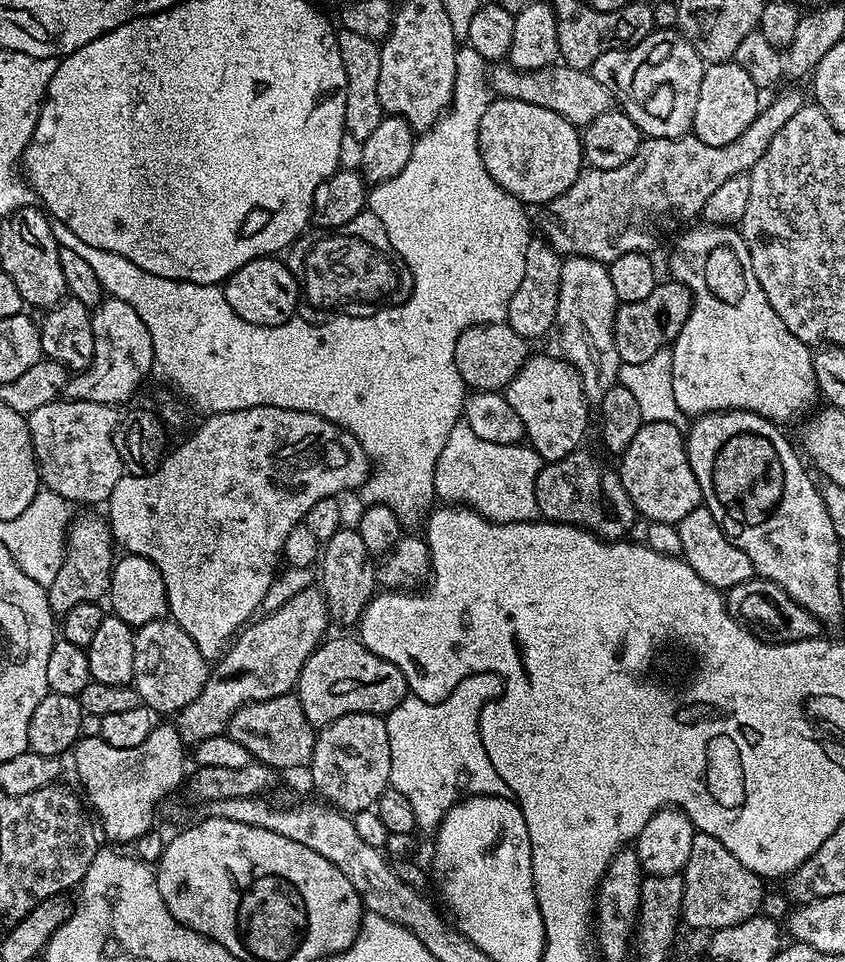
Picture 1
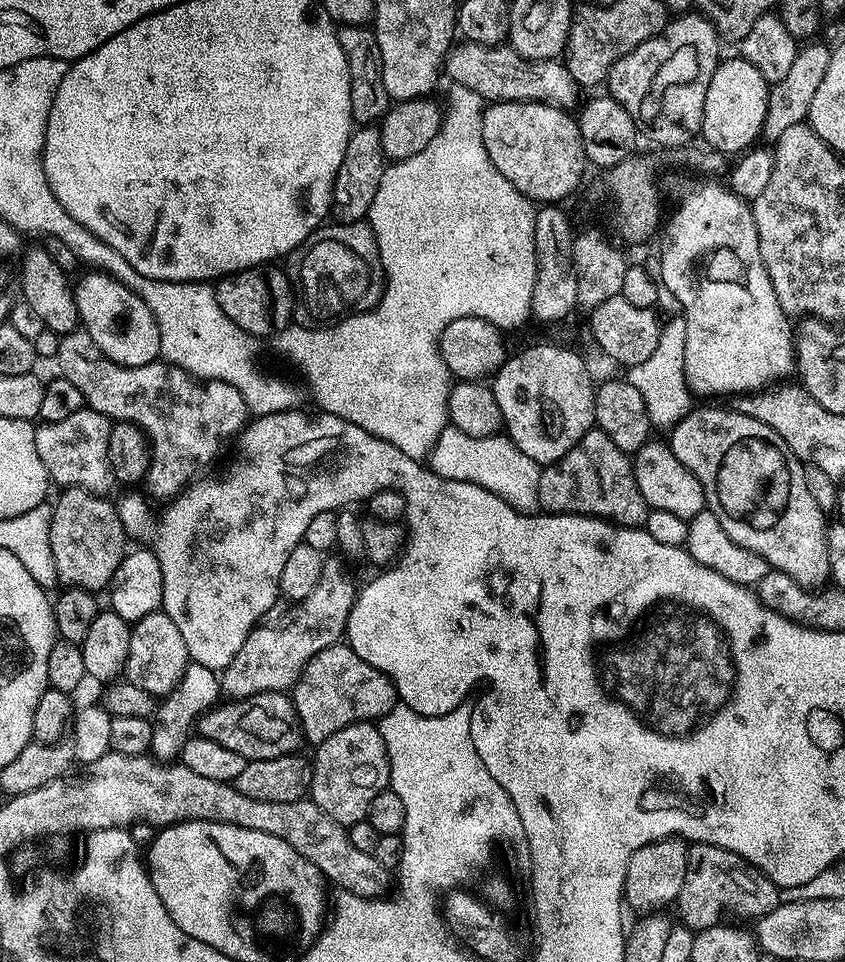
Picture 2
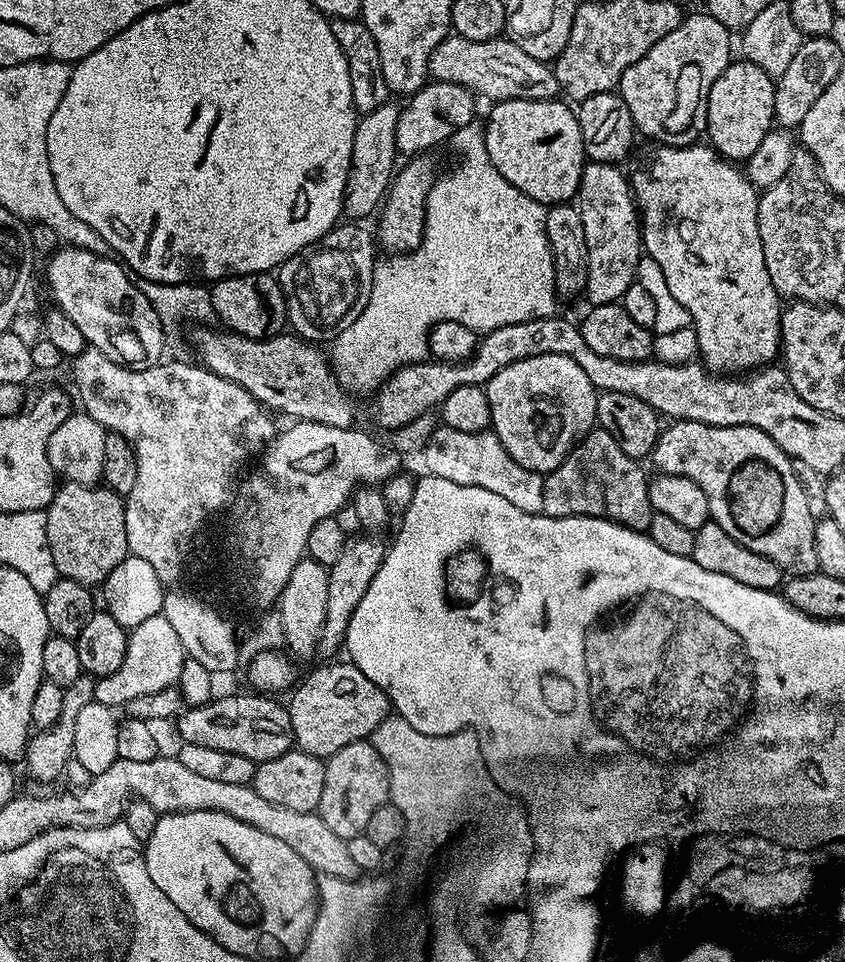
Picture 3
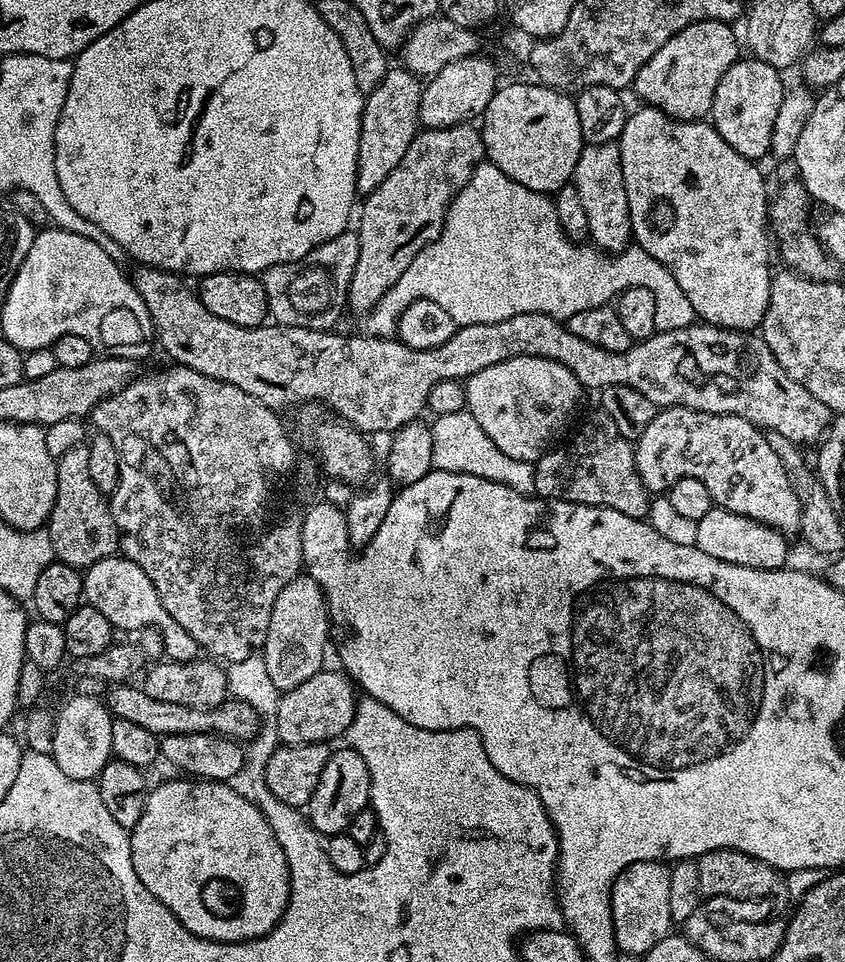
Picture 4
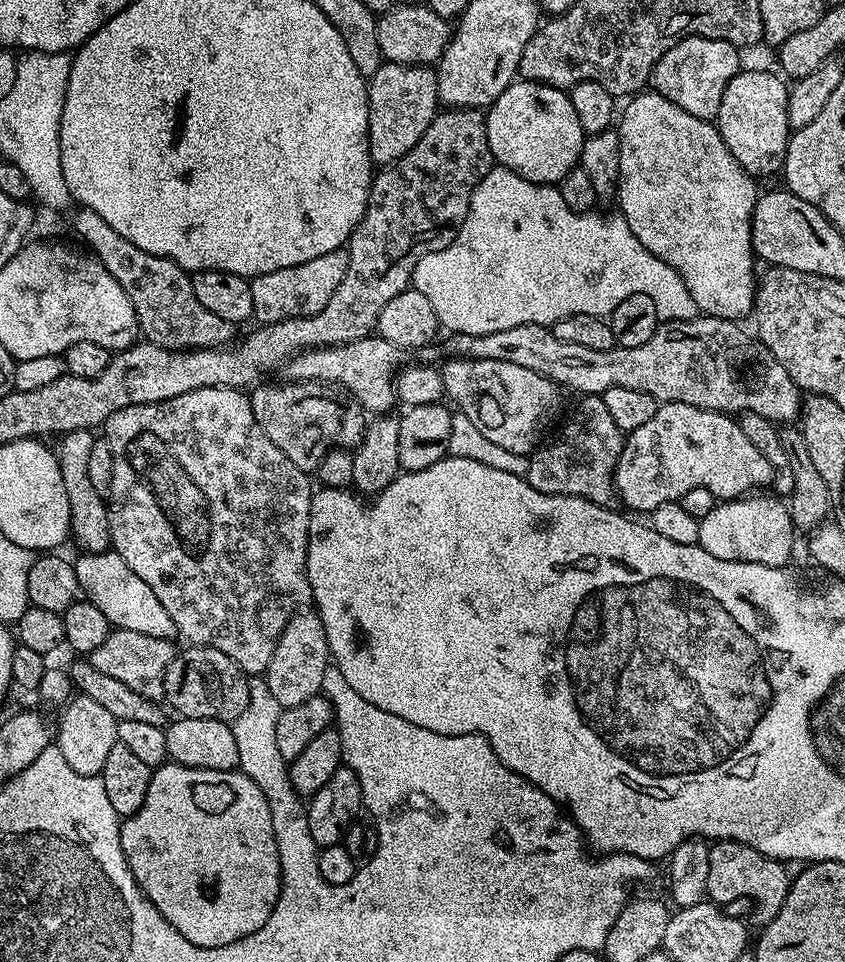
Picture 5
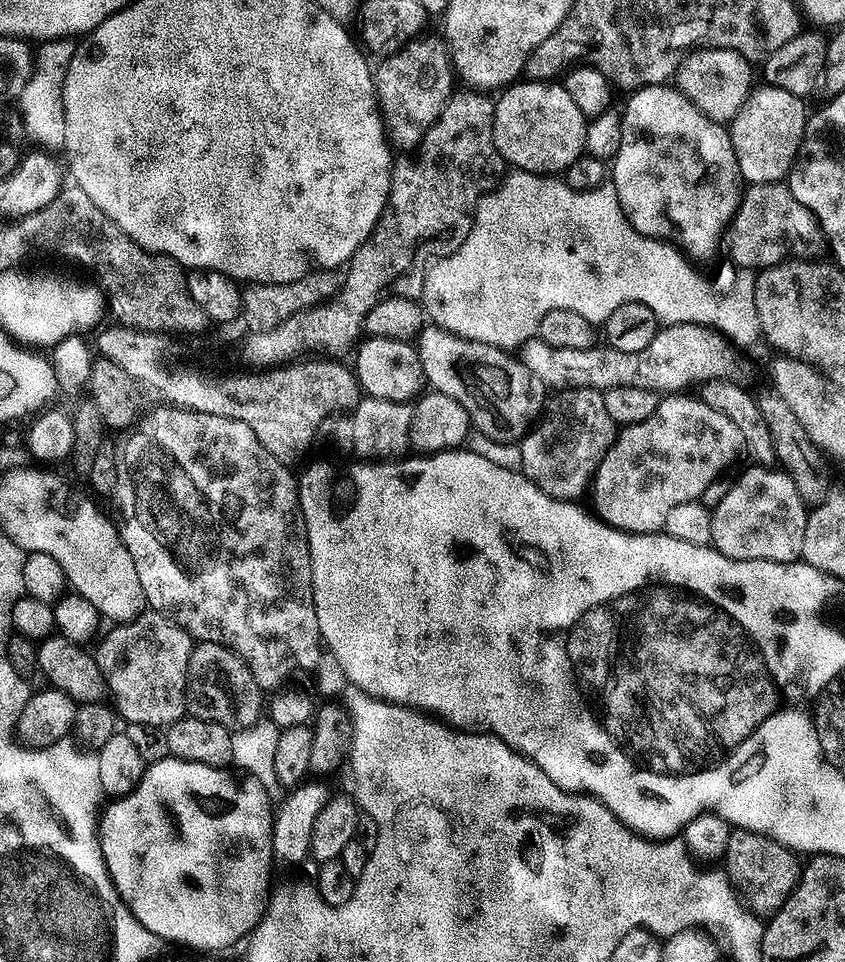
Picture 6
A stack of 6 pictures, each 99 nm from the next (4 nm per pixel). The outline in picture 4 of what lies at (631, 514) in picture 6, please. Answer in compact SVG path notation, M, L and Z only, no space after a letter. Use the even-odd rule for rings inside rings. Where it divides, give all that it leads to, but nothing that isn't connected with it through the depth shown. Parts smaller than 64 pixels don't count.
M661 408L657 411L654 422L650 422L650 426L646 426L646 430L642 430L642 434L635 440L634 447L636 469L649 493L656 494L661 491L660 476L666 482L698 478L698 482L702 482L702 486L710 490L710 498L715 507L725 508L739 516L762 522L774 530L783 532L788 538L799 533L802 507L800 495L794 490L782 466L782 458L778 458L778 454L770 450L767 435L746 418L695 412L689 408Z

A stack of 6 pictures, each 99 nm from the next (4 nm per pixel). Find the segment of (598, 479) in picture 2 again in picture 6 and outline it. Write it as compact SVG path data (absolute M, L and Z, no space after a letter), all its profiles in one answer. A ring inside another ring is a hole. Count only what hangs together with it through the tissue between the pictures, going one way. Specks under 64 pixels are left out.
M565 388L553 396L547 401L539 423L519 441L518 468L548 496L576 502L583 492L585 495L589 491L606 450L616 440L618 426L606 410L601 389ZM552 432L556 432L556 440L552 440Z

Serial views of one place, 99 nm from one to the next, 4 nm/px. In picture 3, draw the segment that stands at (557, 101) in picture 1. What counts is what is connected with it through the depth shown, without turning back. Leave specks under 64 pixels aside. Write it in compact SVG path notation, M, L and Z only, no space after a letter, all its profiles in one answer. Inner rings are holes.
M450 34L430 54L430 66L428 75L432 80L442 82L454 82L461 84L464 88L472 89L477 97L485 96L488 102L499 102L502 100L550 100L561 95L562 89L555 71L545 61L538 58L530 58L526 50L518 50L514 42L507 38L494 40L471 40L461 36Z

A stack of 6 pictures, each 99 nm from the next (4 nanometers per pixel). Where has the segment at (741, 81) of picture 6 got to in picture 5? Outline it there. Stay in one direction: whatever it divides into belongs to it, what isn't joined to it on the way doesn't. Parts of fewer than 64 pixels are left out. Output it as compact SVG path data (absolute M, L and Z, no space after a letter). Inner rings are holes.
M687 36L680 40L654 66L651 87L658 94L662 94L674 106L682 106L694 118L715 121L718 114L718 106L722 106L722 94L726 94L726 86L730 78L734 78L741 71L741 53L736 45L719 40L718 38L706 38L705 36Z

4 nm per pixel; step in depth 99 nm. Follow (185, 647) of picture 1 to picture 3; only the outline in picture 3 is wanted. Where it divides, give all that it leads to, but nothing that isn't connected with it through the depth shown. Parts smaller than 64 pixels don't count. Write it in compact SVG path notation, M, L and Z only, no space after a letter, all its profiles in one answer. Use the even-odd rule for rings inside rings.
M163 613L152 615L129 629L126 658L112 675L99 677L93 683L93 701L111 708L123 707L127 697L152 694L157 690L173 687L180 679L186 653L174 626L167 622Z

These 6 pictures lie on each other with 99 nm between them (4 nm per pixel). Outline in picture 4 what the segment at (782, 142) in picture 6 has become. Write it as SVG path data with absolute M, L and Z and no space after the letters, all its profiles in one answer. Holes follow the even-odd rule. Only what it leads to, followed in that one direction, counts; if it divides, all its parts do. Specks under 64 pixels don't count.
M741 58L730 66L730 70L726 70L726 74L722 74L722 82L718 82L718 90L714 90L710 123L716 133L747 160L760 162L764 155L767 157L771 153L770 134L774 134L778 106L782 106L786 91L780 76L781 69L766 62Z

